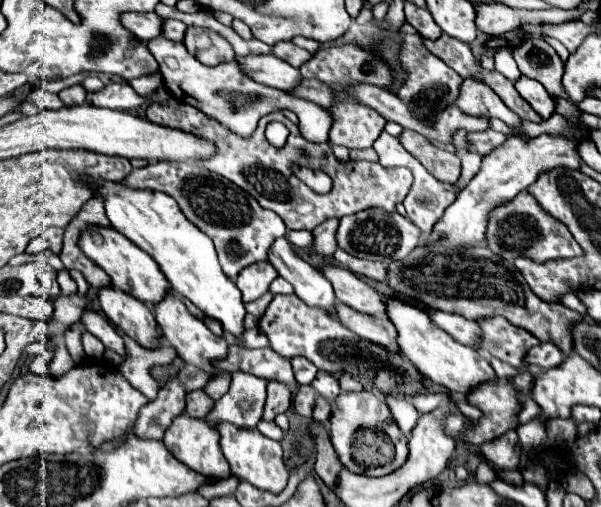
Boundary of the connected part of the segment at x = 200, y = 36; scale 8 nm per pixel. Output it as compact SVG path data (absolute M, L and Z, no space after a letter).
M188 27L184 33L184 47L204 65L220 65L234 59L230 43L214 31Z

